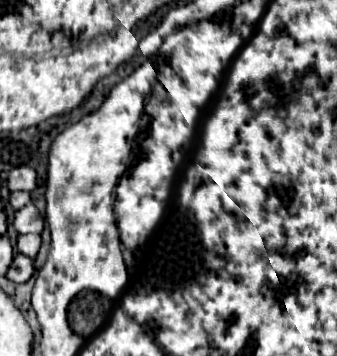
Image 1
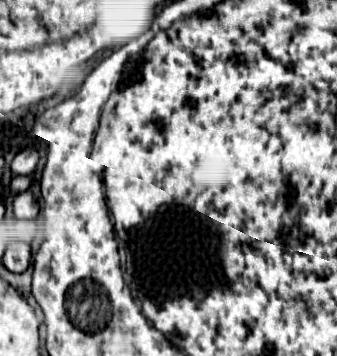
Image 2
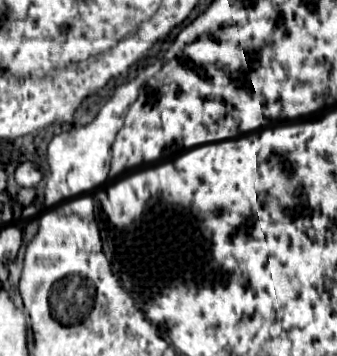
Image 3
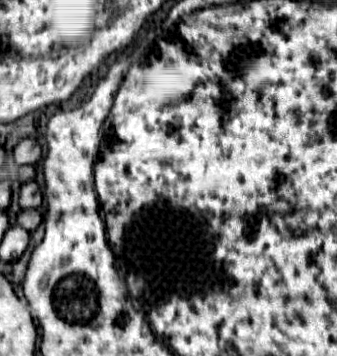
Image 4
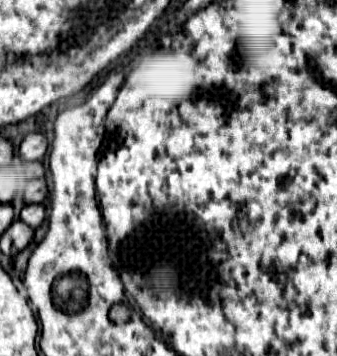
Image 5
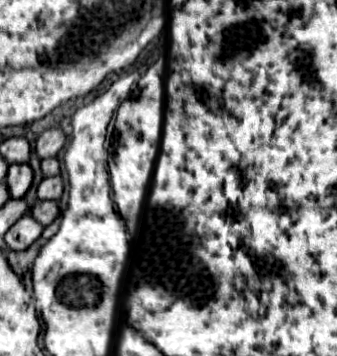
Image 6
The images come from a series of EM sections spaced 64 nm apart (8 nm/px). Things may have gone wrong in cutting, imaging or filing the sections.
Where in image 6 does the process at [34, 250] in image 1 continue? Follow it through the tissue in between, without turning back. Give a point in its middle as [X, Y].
[45, 211]

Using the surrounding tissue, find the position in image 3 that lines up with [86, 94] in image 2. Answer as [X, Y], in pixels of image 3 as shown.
[101, 121]

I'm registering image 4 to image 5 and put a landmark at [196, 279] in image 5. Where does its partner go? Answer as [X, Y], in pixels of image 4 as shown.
[195, 281]

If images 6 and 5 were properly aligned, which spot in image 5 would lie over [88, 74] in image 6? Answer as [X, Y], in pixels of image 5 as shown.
[75, 74]

